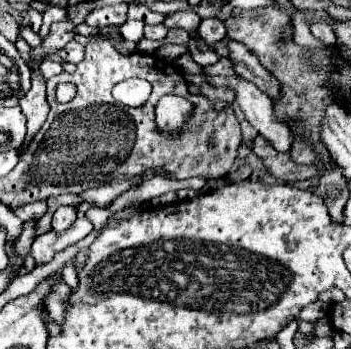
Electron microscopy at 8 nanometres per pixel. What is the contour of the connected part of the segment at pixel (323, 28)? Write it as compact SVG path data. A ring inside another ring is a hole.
M323 22L313 24L313 26L311 26L311 34L313 34L315 38L319 38L319 40L321 40L323 44L327 44L327 46L335 46L335 32L333 32L331 24L323 24Z

